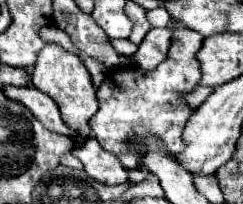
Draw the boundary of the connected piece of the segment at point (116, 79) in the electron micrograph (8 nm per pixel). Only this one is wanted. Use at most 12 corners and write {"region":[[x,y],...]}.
{"region":[[171,20],[161,66],[111,70],[89,120],[129,170],[129,140],[157,136],[169,154],[193,114],[203,36]]}

